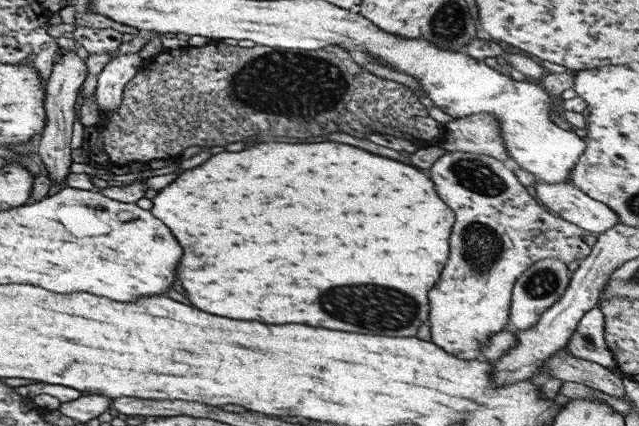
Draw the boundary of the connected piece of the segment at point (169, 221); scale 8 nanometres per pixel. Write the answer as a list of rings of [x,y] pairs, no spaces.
[[[262,142],[240,152],[220,152],[202,162],[200,166],[182,172],[172,184],[162,188],[151,199],[150,214],[166,224],[170,234],[182,248],[180,262],[176,266],[176,280],[186,300],[208,314],[234,318],[234,320],[258,320],[264,324],[306,324],[328,330],[376,334],[376,336],[414,336],[418,326],[427,322],[426,294],[438,280],[442,266],[448,258],[448,234],[454,222],[454,214],[434,192],[434,184],[416,168],[402,162],[382,158],[348,144],[278,144]]]

